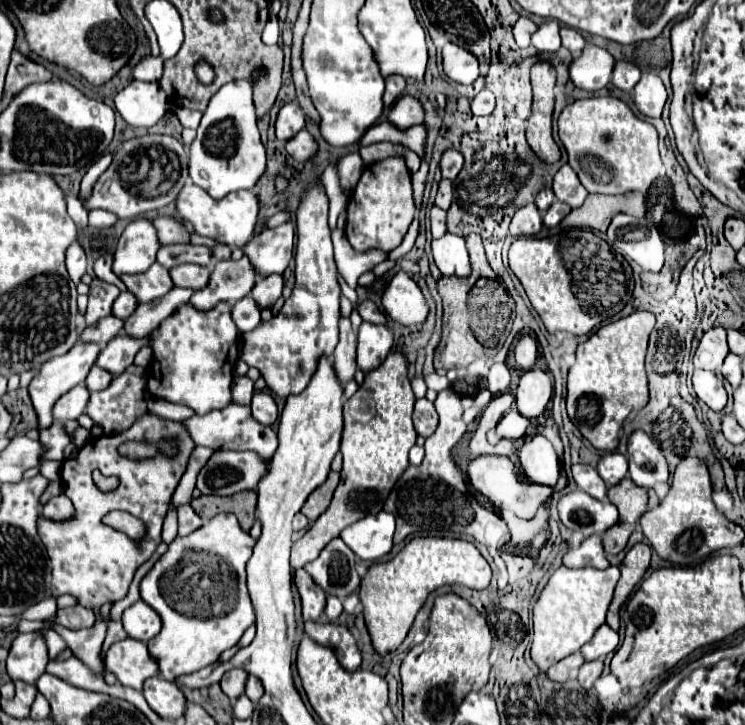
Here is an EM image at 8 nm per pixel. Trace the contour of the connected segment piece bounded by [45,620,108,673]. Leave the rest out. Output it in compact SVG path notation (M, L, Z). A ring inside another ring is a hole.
M47 620L45 623L52 629L56 629L64 637L64 641L68 643L68 647L72 649L72 653L76 657L84 659L94 671L100 671L102 673L102 665L98 661L98 649L100 649L100 645L104 641L108 621L96 621L92 627L80 629L80 631L68 631L66 627Z

